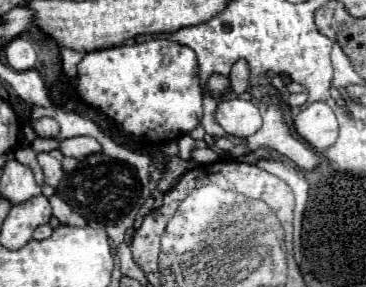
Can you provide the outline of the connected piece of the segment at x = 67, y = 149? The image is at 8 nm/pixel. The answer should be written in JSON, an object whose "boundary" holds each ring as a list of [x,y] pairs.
{"boundary":[[[79,136],[79,138],[67,138],[63,142],[59,142],[59,152],[65,156],[73,156],[73,158],[87,158],[91,154],[101,152],[101,144],[95,138],[87,138],[87,136]]]}

